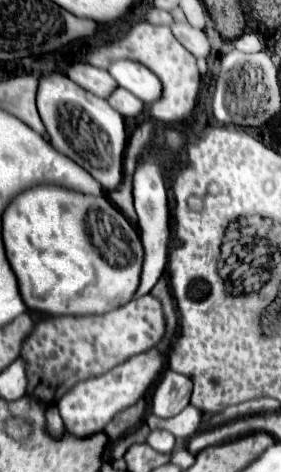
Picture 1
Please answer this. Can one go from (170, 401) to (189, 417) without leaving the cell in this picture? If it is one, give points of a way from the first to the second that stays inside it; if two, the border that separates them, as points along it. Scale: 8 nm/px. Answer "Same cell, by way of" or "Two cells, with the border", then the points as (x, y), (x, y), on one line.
Two cells, with the border (149, 412), (152, 412), (161, 419), (170, 419), (183, 411), (189, 402)

